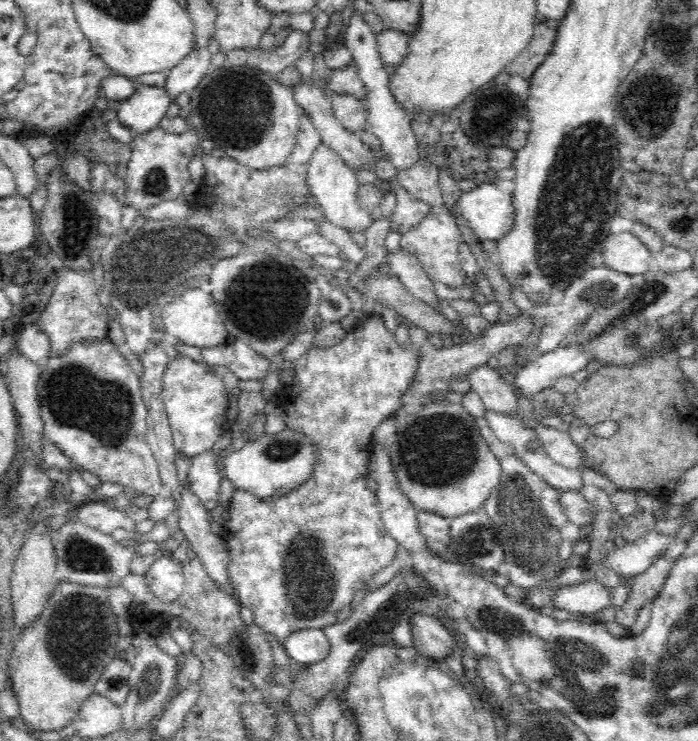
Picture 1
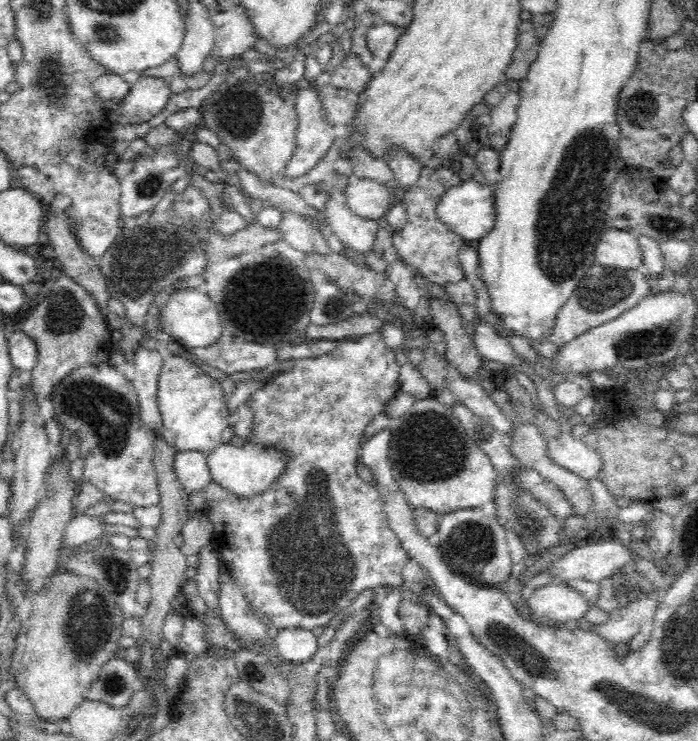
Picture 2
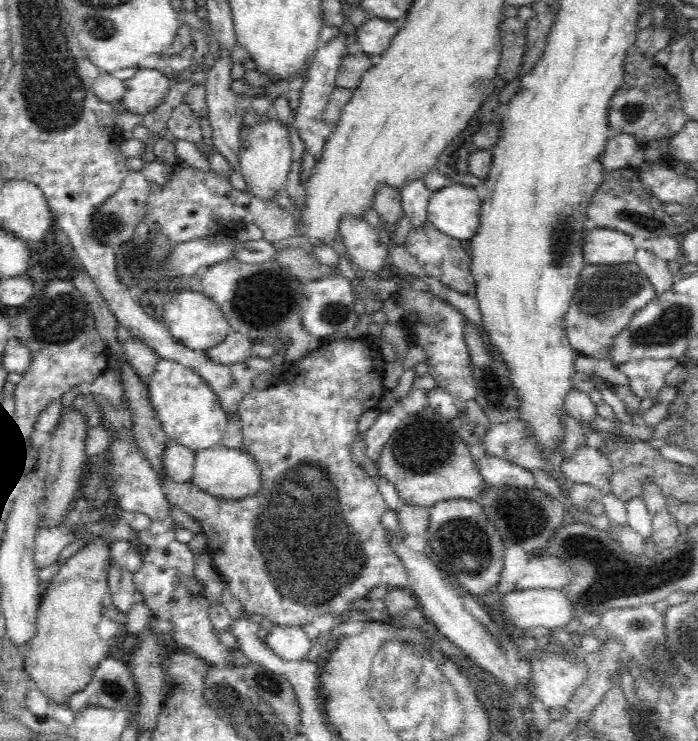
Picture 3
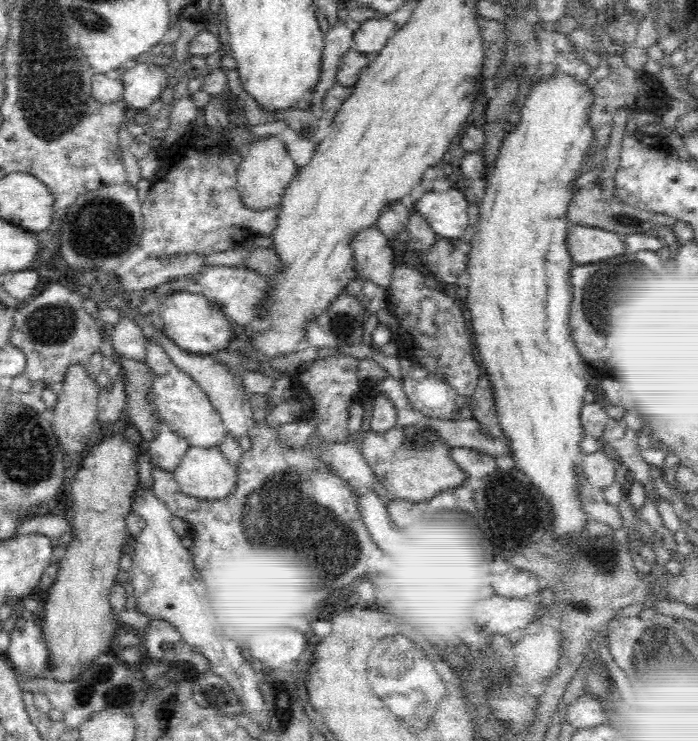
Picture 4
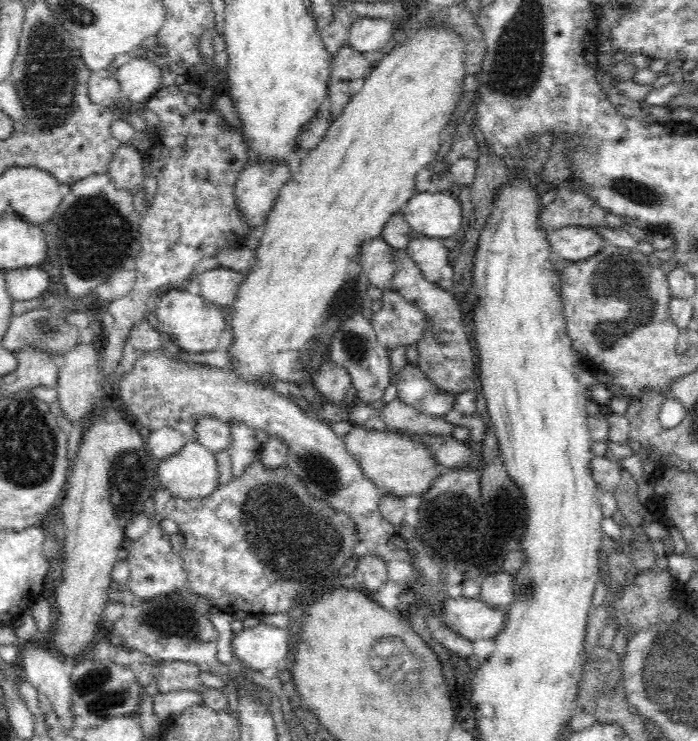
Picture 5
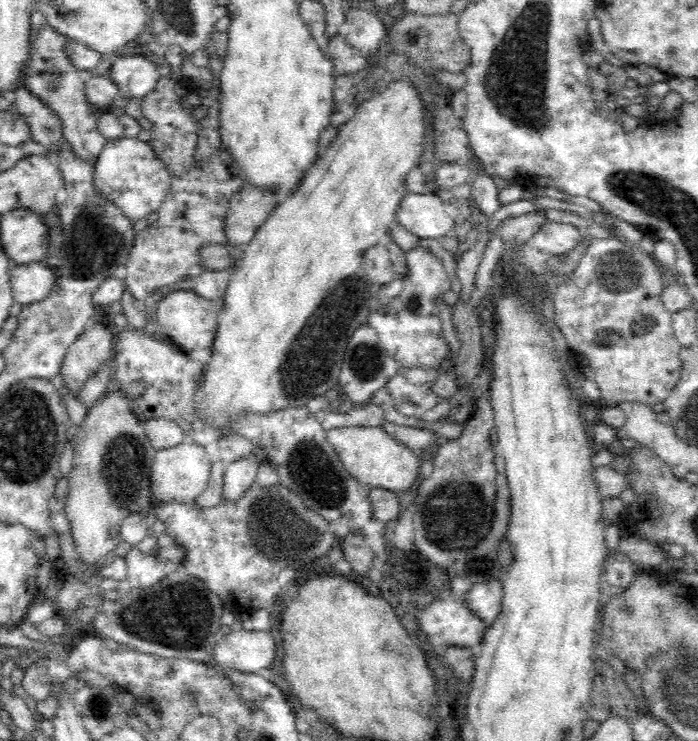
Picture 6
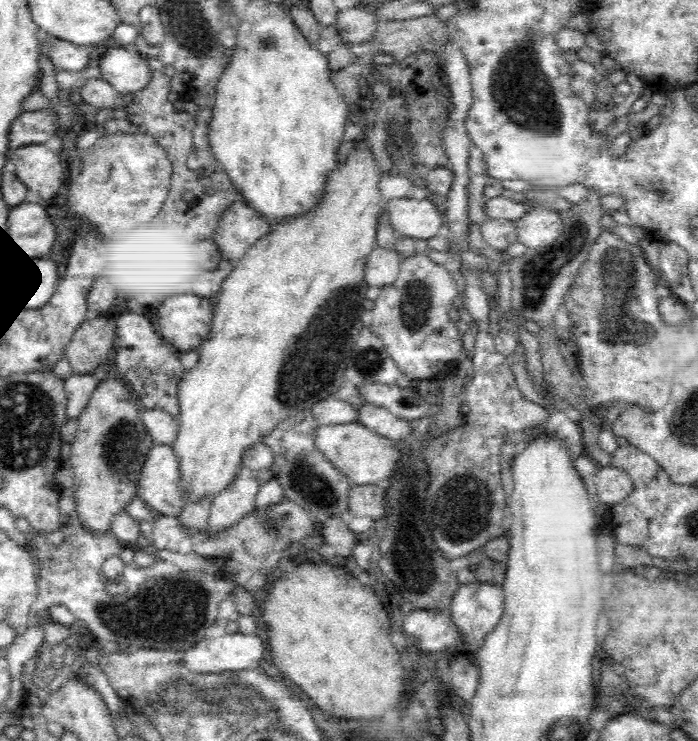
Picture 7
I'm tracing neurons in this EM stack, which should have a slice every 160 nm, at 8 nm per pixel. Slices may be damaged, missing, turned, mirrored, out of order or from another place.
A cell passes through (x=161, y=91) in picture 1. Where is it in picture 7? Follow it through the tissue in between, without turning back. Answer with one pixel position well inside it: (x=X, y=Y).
(x=127, y=73)

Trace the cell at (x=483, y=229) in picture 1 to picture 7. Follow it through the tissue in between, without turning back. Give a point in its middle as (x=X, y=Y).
(x=411, y=219)

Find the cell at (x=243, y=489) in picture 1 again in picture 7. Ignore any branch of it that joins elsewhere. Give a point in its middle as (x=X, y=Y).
(x=158, y=485)

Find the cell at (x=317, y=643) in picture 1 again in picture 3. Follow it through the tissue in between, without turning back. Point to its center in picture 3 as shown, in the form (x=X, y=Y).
(x=291, y=643)

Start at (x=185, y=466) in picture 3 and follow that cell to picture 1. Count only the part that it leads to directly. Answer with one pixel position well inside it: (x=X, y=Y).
(x=204, y=480)

